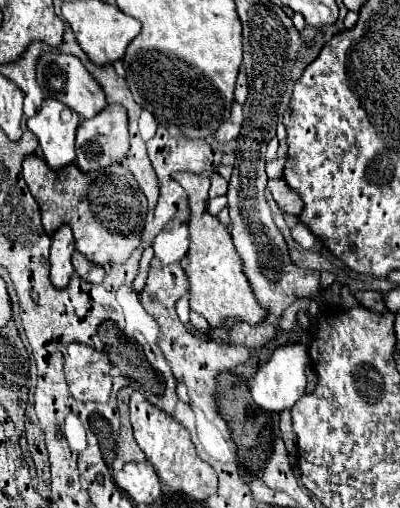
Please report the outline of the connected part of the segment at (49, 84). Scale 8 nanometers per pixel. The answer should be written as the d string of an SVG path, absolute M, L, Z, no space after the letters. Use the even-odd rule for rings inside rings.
M50 52L44 54L38 60L38 84L42 86L44 94L48 98L56 98L62 104L66 104L70 110L74 110L82 120L96 116L100 110L106 108L104 90L98 86L98 82L88 74L88 70L82 66L82 62L76 56L70 54L58 54Z

